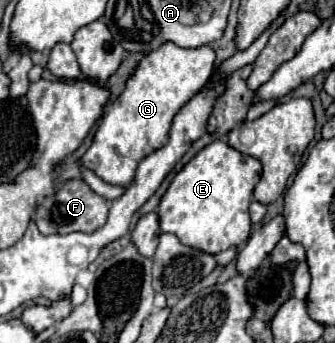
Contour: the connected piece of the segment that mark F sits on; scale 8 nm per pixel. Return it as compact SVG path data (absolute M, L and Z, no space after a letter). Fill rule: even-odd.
M69 179L65 181L53 195L45 197L35 209L35 223L41 233L73 233L73 231L95 231L105 225L107 221L107 199L93 193L91 187L83 179Z

